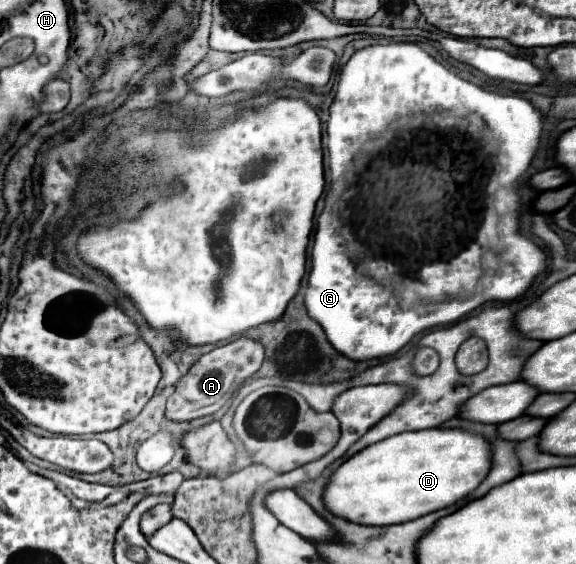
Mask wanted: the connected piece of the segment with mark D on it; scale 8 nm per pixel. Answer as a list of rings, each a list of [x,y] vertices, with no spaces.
[[[434,428],[416,430],[410,434],[396,434],[348,458],[332,476],[324,490],[324,502],[334,514],[352,522],[368,526],[392,526],[416,520],[440,508],[452,506],[476,490],[492,468],[492,448],[488,440],[476,432],[462,428]]]

